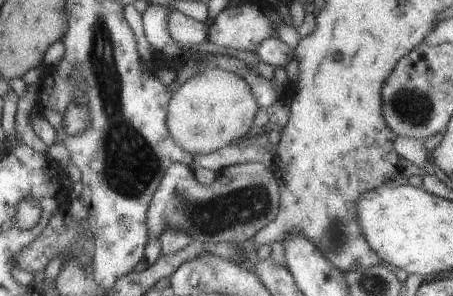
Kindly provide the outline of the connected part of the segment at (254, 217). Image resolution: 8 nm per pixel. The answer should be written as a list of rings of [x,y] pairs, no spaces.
[[[176,162],[166,170],[158,189],[154,192],[147,211],[147,238],[159,239],[168,229],[183,230],[194,242],[203,244],[217,244],[230,242],[233,244],[247,244],[265,225],[268,225],[279,212],[281,193],[279,182],[271,168],[260,162],[244,162],[234,164],[218,173],[212,185],[203,186],[193,174],[192,167]]]

